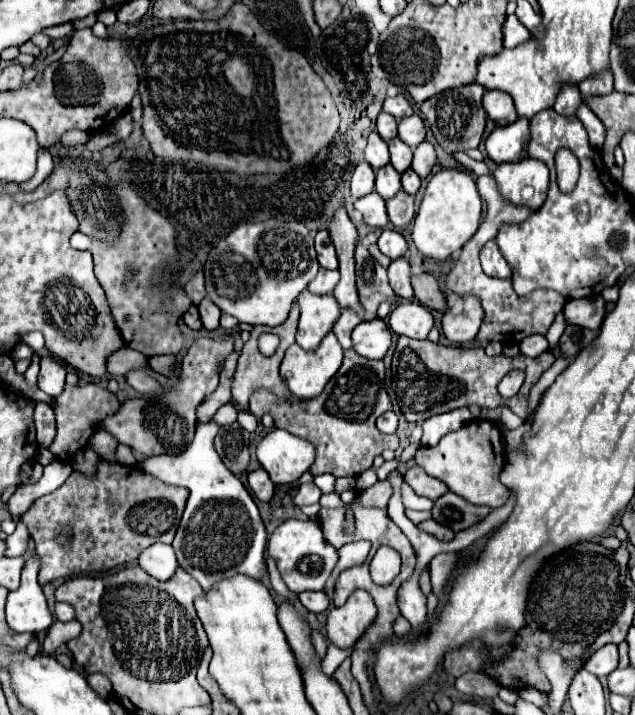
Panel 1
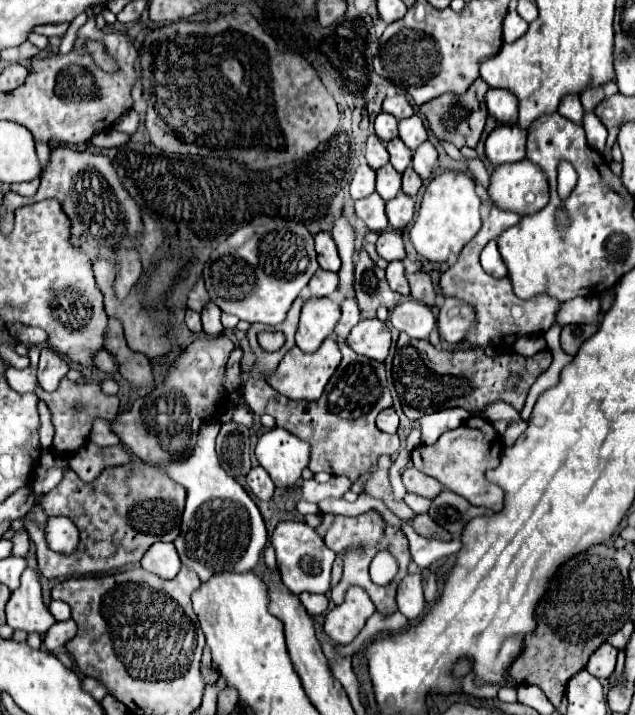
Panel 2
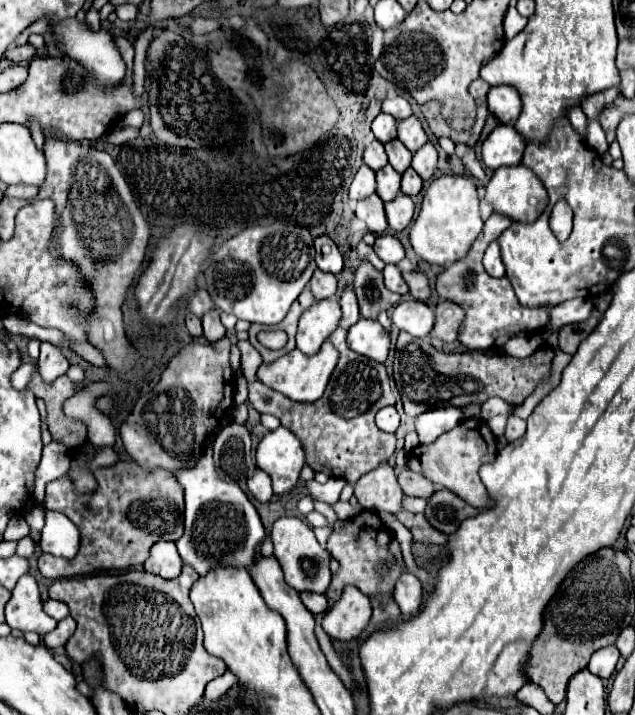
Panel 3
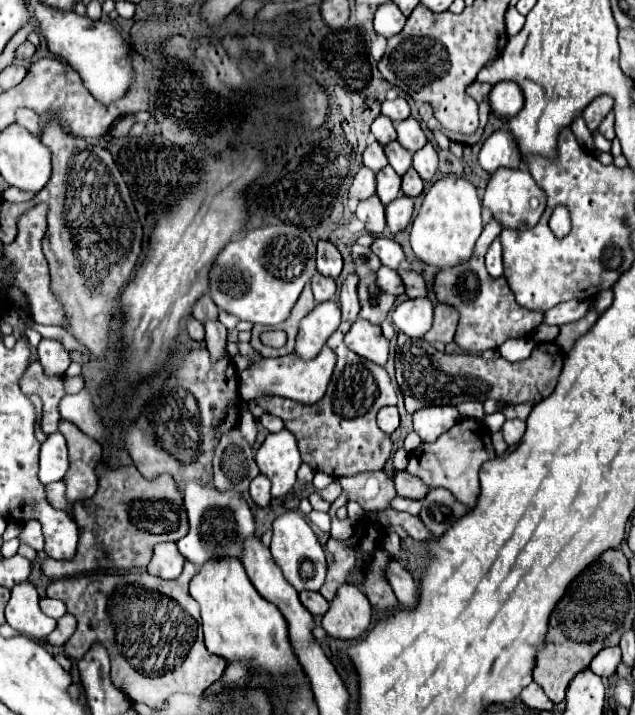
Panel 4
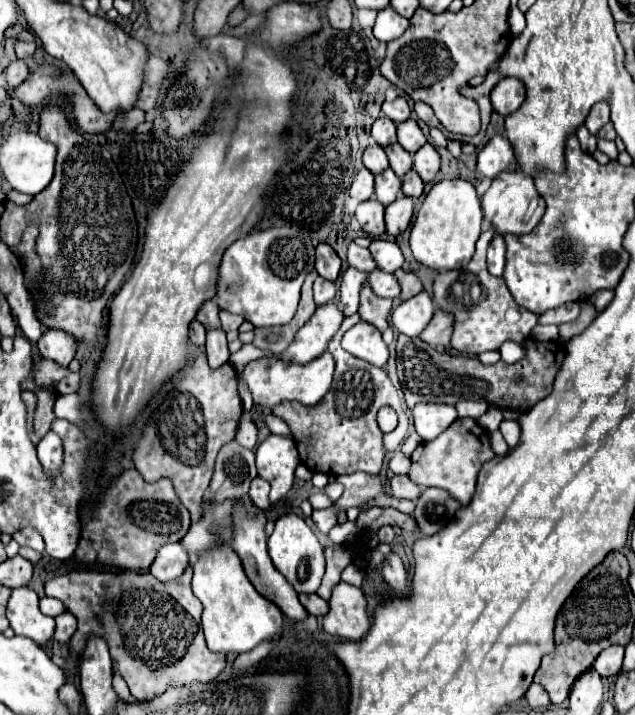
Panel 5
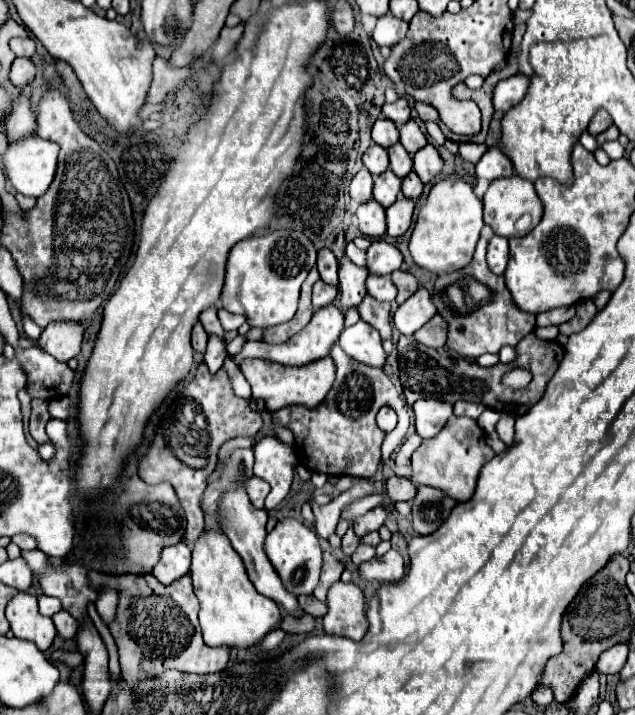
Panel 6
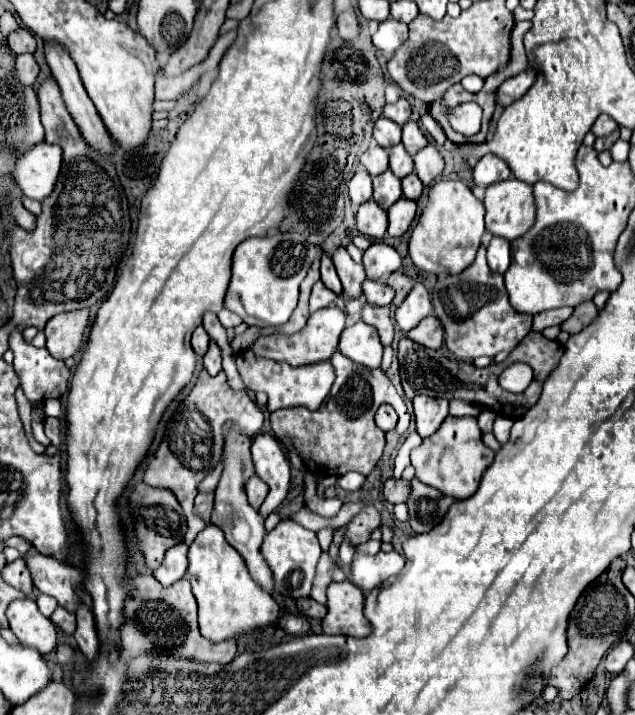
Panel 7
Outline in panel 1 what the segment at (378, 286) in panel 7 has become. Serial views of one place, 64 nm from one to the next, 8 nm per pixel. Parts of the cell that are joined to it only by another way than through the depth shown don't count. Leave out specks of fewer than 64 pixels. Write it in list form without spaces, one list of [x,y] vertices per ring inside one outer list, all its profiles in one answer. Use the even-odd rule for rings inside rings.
[[[398,258],[390,264],[388,278],[390,278],[390,286],[396,292],[396,296],[400,296],[404,300],[414,300],[412,272],[410,272],[410,262],[406,258]]]

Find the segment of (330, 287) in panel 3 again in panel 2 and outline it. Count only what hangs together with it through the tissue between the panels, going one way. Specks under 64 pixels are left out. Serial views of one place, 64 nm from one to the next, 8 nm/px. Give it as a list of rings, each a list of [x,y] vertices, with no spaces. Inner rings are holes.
[[[318,268],[318,272],[308,282],[308,288],[310,288],[310,294],[312,296],[318,296],[318,298],[320,296],[330,296],[338,288],[338,274]]]

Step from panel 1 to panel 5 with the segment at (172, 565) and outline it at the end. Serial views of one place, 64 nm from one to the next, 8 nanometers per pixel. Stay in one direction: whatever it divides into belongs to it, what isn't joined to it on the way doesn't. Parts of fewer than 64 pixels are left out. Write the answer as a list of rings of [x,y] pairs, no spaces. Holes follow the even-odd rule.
[[[164,544],[150,566],[150,574],[160,582],[170,582],[178,578],[186,566],[188,554],[184,554],[184,548],[180,548],[180,544]]]

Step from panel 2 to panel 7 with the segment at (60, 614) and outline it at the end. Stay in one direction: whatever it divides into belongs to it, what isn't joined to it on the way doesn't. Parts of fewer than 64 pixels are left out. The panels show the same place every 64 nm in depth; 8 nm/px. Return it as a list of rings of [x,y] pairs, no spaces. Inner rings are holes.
[[[40,594],[36,604],[38,604],[38,608],[44,616],[52,616],[52,612],[58,608],[58,600],[52,598],[52,596],[46,596],[46,594]]]

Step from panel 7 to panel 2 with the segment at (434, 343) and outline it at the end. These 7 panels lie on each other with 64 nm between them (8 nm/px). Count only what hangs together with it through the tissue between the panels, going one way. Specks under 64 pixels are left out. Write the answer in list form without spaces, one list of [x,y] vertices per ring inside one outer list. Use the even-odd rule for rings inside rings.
[[[446,296],[440,302],[440,314],[438,314],[438,332],[446,342],[458,344],[464,342],[468,332],[476,326],[476,310],[472,304],[466,304],[464,300]]]

